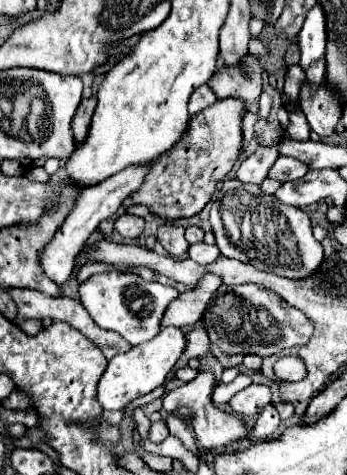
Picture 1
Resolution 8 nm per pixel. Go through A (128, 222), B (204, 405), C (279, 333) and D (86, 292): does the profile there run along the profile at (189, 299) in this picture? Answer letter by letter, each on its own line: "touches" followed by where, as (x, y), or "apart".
A: apart
B: apart
C: touches (208, 301)
D: touches (165, 310)

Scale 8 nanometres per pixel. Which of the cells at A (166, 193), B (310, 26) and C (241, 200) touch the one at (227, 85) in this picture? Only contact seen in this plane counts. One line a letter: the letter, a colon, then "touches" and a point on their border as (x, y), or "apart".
A: touches (234, 98)
B: apart
C: apart

